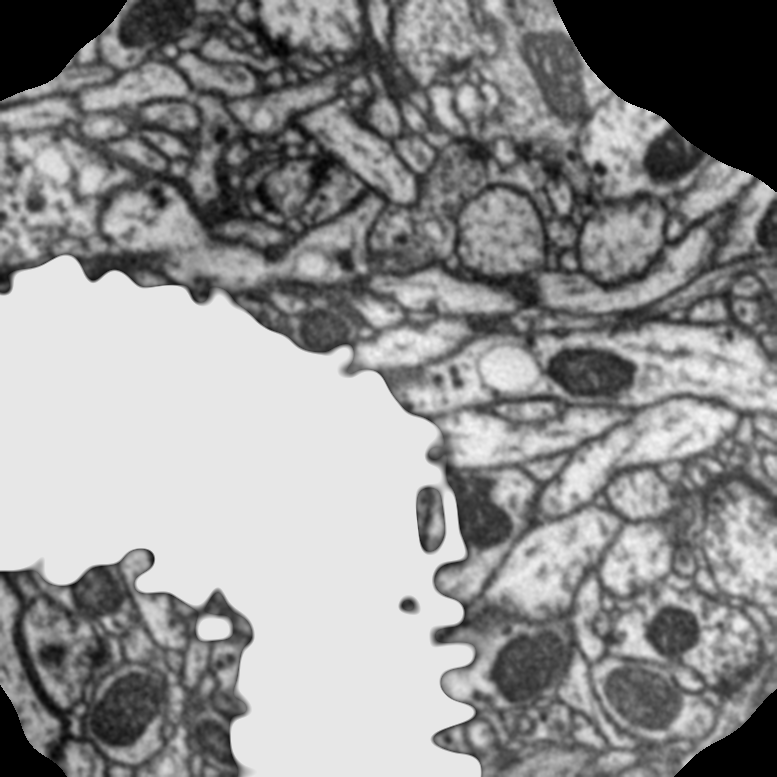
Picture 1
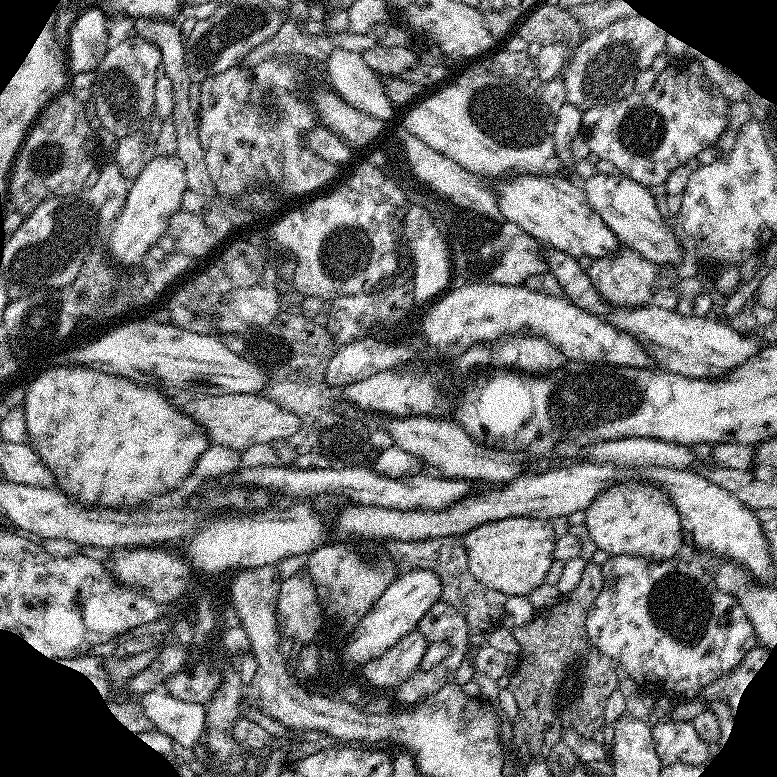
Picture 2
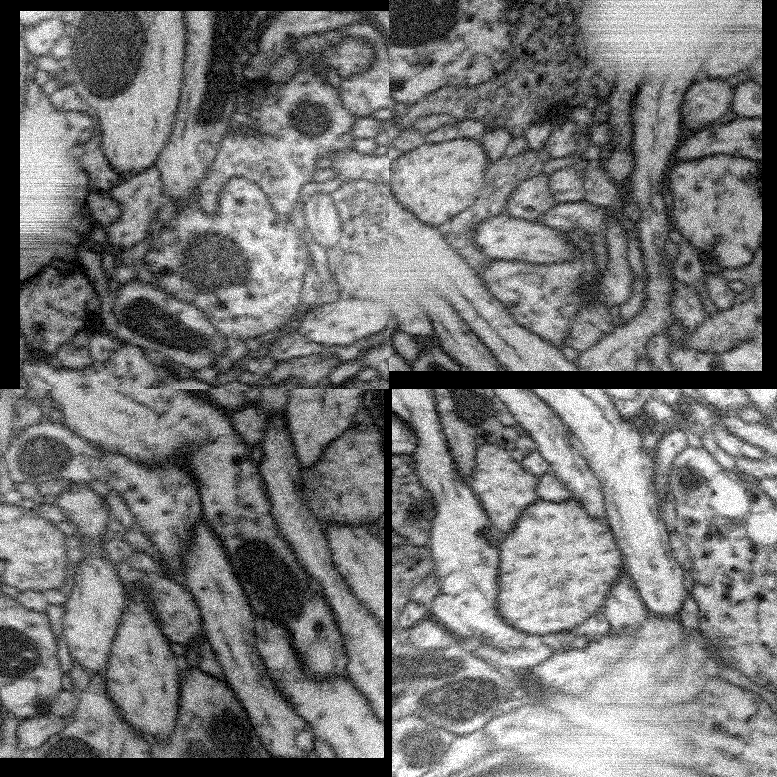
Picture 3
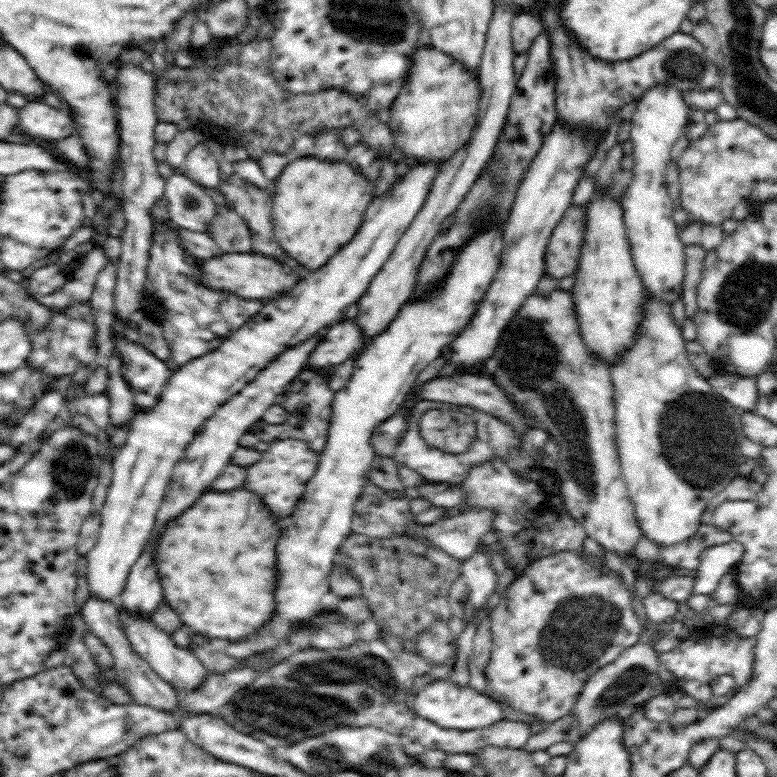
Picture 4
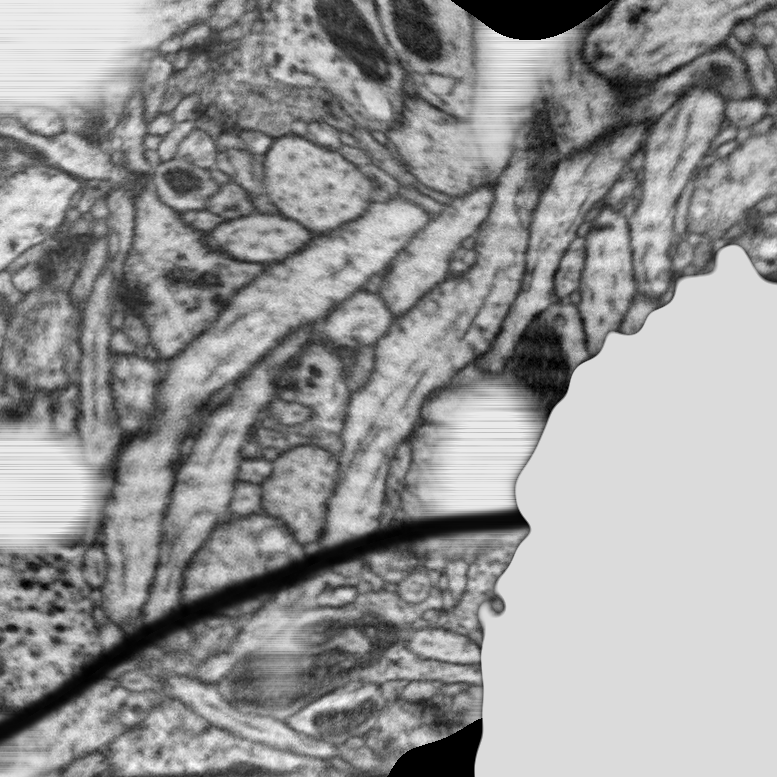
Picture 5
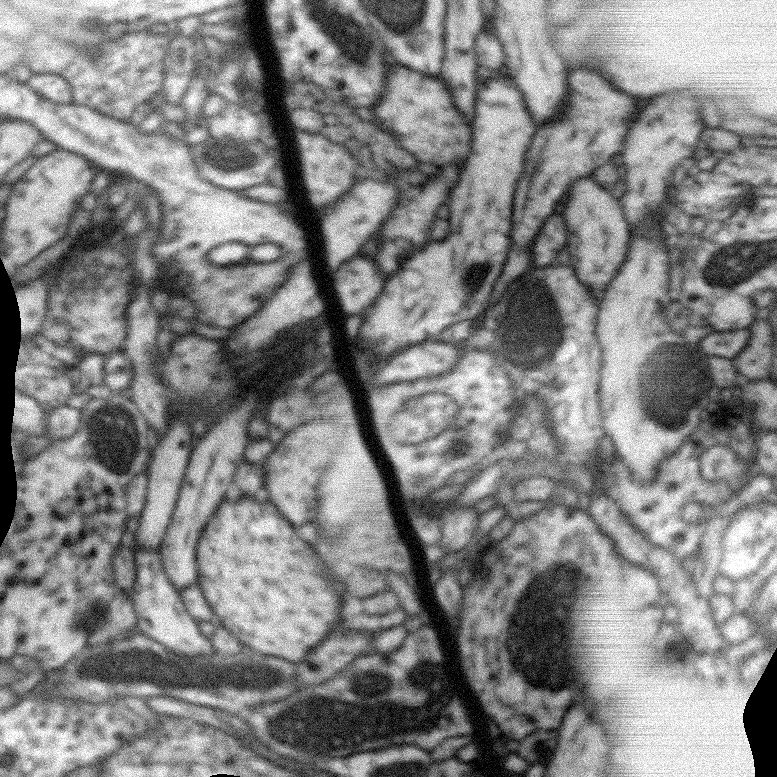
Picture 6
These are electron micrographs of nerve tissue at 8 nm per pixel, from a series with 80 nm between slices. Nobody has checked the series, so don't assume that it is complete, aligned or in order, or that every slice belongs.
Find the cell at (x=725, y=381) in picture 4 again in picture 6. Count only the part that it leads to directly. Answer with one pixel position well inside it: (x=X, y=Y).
(x=727, y=344)

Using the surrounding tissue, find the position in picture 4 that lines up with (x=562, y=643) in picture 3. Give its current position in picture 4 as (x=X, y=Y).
(x=196, y=650)

